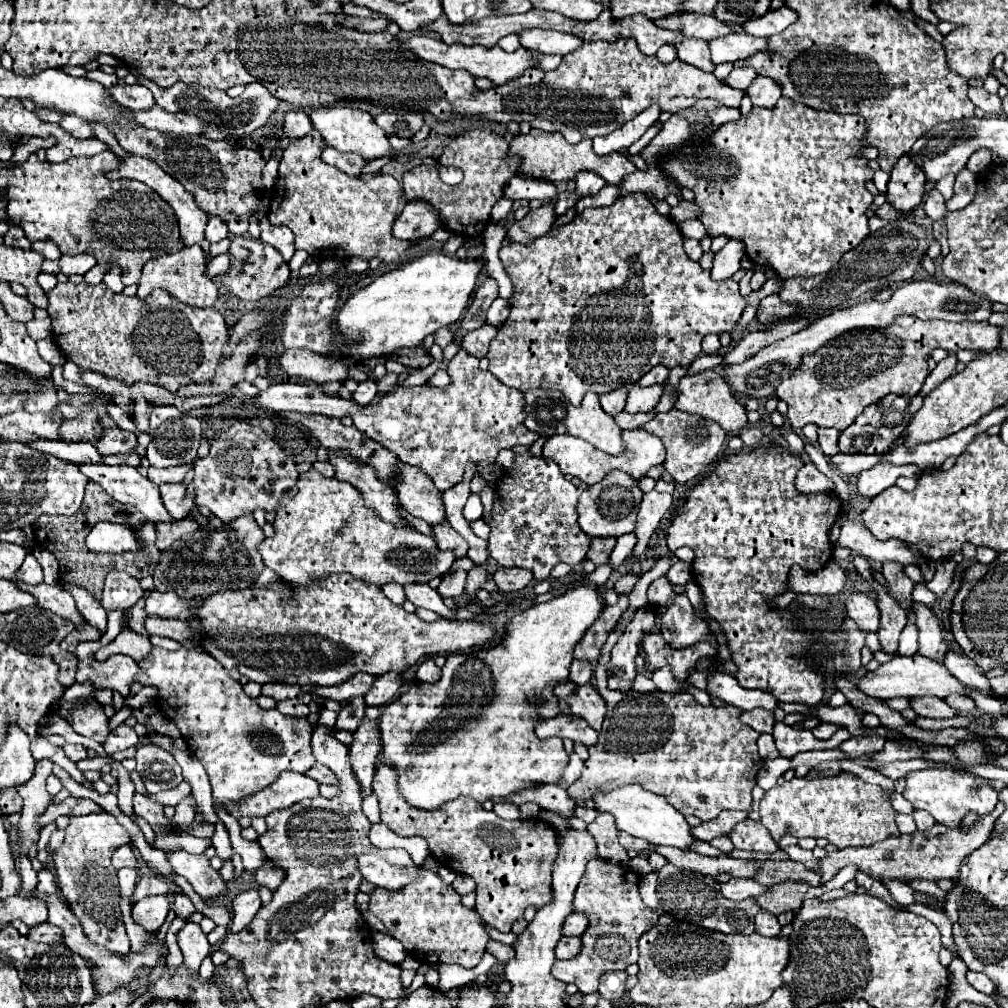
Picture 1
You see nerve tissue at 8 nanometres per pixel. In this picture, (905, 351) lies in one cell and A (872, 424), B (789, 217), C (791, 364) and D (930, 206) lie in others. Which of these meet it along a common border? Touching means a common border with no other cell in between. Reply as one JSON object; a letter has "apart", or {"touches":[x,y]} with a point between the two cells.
{"A":{"touches":[873,403]},"B":"apart","C":{"touches":[876,328]},"D":"apart"}

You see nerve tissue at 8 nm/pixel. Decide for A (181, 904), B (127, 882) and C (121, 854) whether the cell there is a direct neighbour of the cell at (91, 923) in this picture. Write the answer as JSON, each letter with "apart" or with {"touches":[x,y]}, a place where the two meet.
{"A":"apart","B":{"touches":[118,884]},"C":{"touches":[112,854]}}

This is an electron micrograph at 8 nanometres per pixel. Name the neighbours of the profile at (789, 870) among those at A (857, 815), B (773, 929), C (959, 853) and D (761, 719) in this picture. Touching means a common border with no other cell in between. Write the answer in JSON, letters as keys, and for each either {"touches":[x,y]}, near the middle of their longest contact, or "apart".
{"A":"apart","B":"apart","C":{"touches":[818,875]},"D":"apart"}

